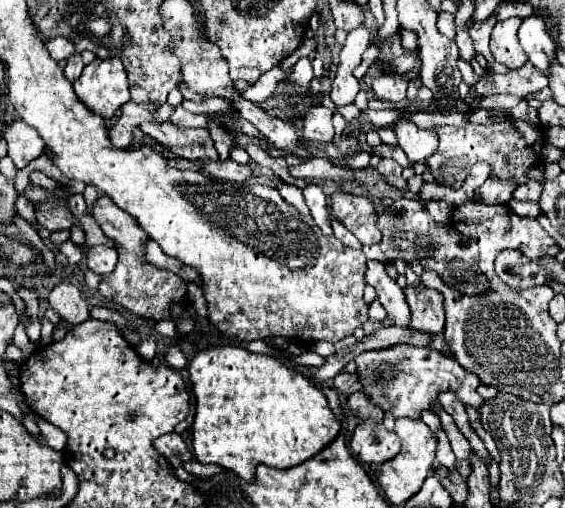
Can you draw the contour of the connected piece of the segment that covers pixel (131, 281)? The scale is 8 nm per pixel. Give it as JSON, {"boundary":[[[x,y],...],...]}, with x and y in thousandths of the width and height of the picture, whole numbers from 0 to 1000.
{"boundary":[[[189,384],[172,388],[172,396],[165,404],[165,427],[168,427],[172,443],[182,451],[182,459],[211,482],[207,486],[207,498],[211,498],[207,526],[204,526],[204,533],[189,537],[179,549],[179,561],[175,561],[179,581],[218,600],[221,608],[228,608],[250,624],[267,624],[274,632],[299,624],[299,600],[306,593],[327,589],[327,553],[317,541],[278,530],[274,522],[267,522],[253,510],[253,478],[260,470],[260,459],[242,443],[242,435],[225,415],[207,407],[200,400],[200,392],[193,392]]]}

